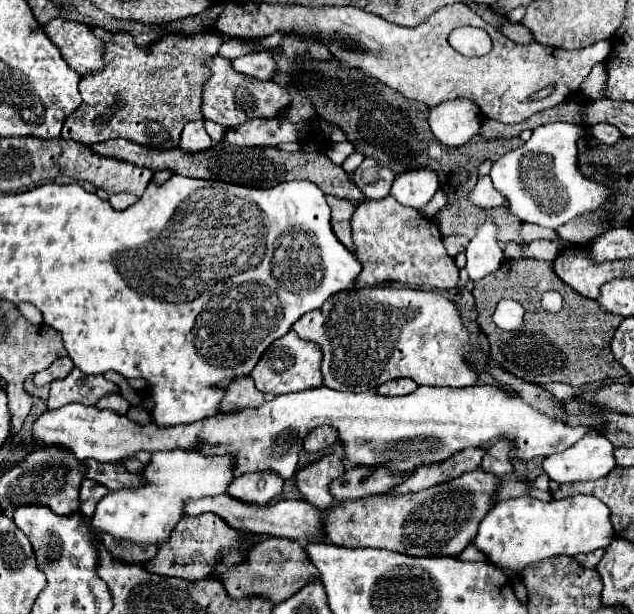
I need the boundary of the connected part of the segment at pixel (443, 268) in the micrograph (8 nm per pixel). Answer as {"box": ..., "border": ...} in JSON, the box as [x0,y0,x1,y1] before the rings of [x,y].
{"box":[351,196,459,288],"border":[[[387,196],[383,200],[363,200],[351,218],[351,226],[353,226],[353,242],[357,246],[355,256],[363,264],[363,274],[359,274],[357,286],[361,288],[377,286],[383,282],[403,282],[409,286],[431,286],[431,288],[455,288],[457,286],[459,270],[453,258],[447,258],[437,224],[421,216],[415,208],[401,206],[393,196]]]}

